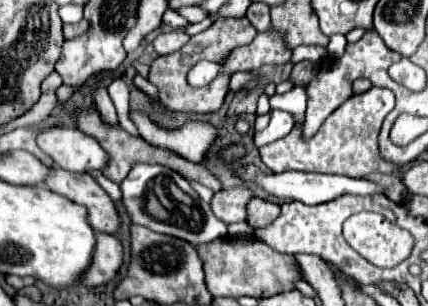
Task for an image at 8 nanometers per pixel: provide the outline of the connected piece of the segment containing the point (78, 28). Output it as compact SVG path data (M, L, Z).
M82 19L77 24L63 24L63 35L65 39L72 39L88 30L89 23Z

